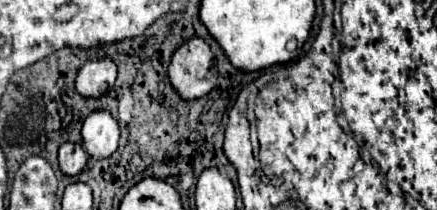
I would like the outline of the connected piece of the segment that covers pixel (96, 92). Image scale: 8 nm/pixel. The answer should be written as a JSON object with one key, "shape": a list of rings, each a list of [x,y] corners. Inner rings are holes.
{"shape":[[[110,58],[86,62],[76,76],[76,88],[82,96],[98,98],[114,86],[116,64]]]}

